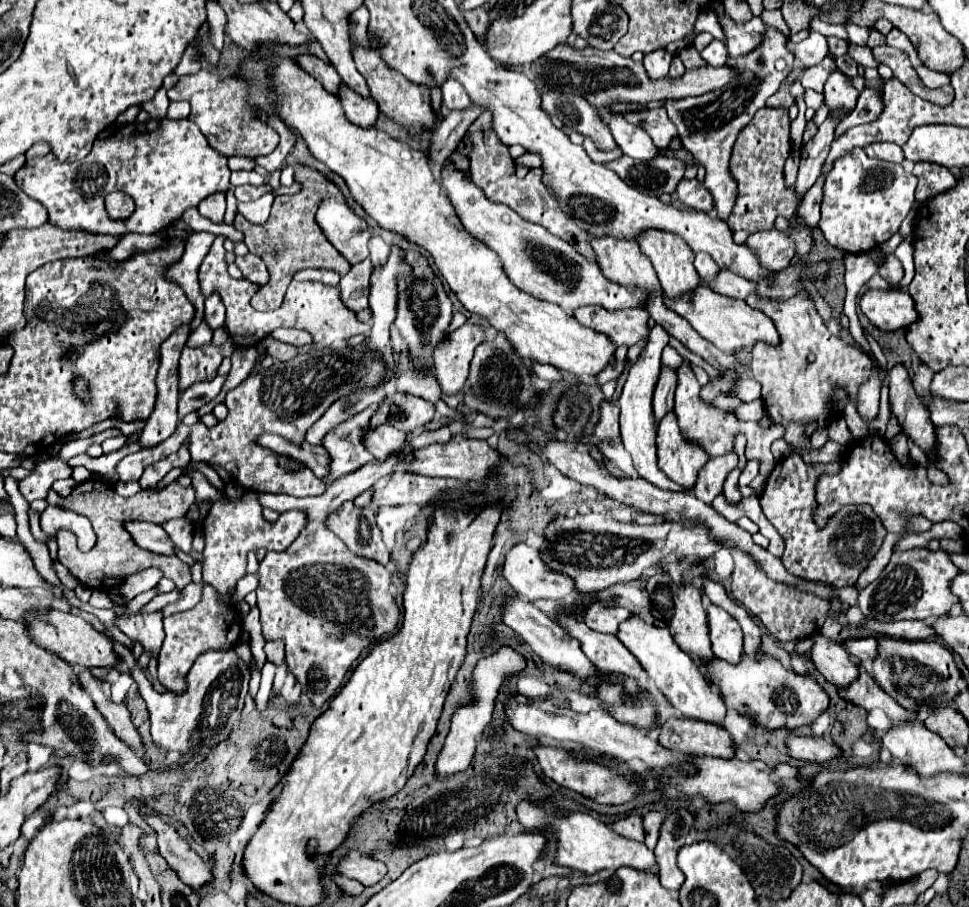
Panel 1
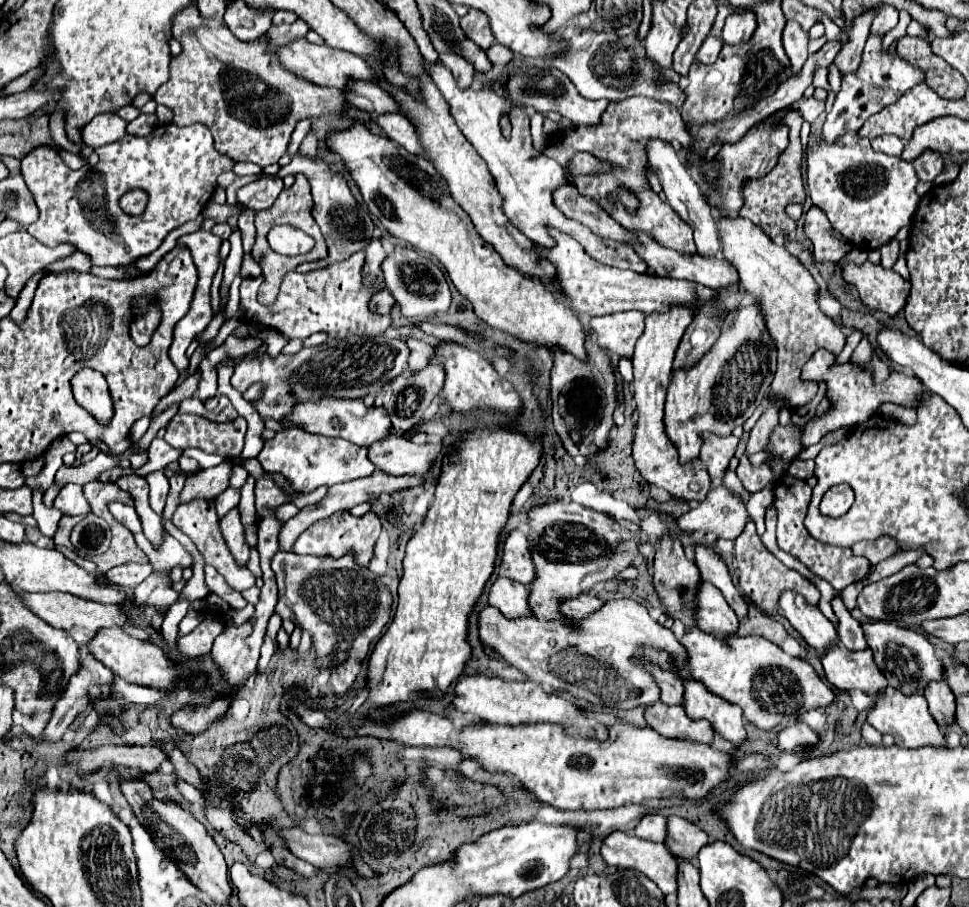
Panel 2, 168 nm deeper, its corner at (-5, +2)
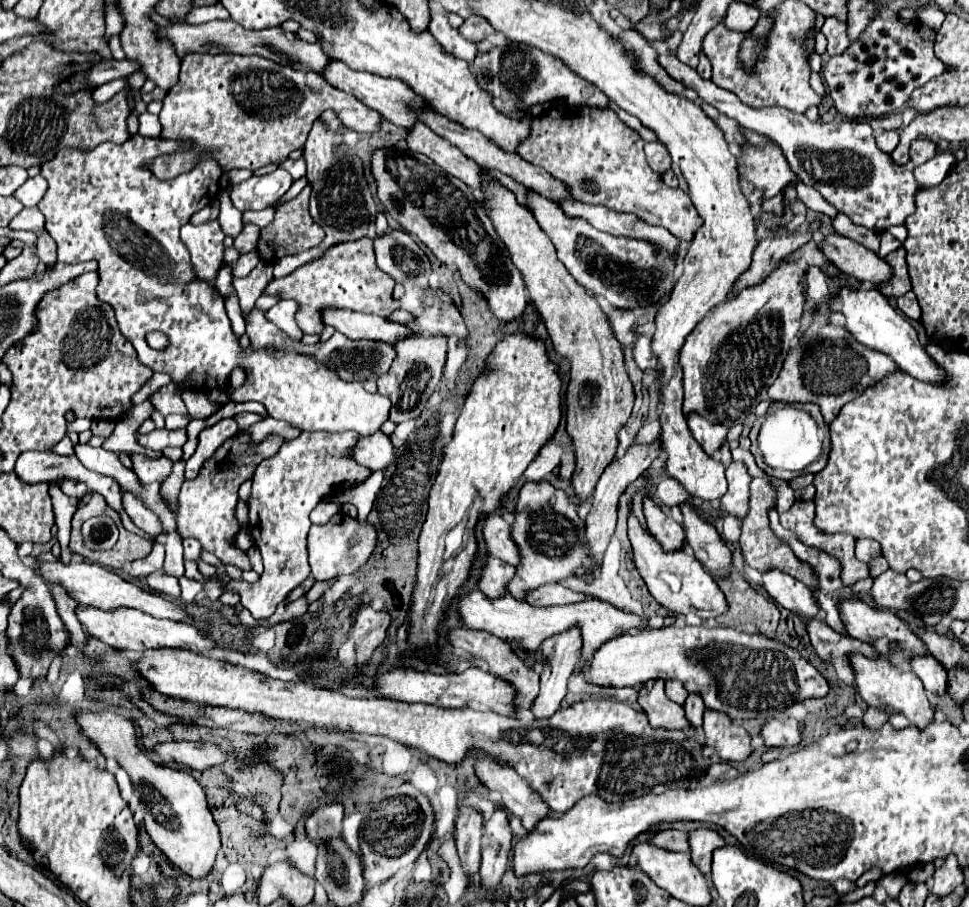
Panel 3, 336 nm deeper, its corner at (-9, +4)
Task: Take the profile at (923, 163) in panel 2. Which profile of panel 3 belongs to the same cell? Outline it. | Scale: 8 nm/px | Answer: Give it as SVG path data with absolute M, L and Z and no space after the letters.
M921 139L921 141L915 141L911 145L911 161L915 163L915 167L923 165L925 161L933 159L937 155L937 145L927 141L927 139Z

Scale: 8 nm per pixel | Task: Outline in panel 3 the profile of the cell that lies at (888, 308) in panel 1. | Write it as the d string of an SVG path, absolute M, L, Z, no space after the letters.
M831 233L825 241L819 243L819 247L839 271L843 271L849 277L855 277L859 283L871 283L873 287L879 287L891 281L891 265L877 253L865 249L863 245L847 237Z

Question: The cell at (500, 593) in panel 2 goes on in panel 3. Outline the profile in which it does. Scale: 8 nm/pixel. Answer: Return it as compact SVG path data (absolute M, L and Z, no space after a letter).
M489 557L487 565L483 567L483 577L479 579L479 589L489 597L489 599L497 599L507 595L507 585L511 583L511 579L515 577L515 567Z

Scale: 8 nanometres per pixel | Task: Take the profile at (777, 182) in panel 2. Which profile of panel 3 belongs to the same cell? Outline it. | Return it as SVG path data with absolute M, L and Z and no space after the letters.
M781 191L781 193L779 193L777 197L773 197L773 199L767 199L767 201L763 201L761 209L763 209L765 213L783 215L783 211L785 211L785 205L783 205L783 195L785 195L785 191Z

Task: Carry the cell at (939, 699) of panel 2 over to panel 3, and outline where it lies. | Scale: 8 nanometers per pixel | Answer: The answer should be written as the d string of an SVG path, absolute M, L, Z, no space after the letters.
M931 655L913 657L911 669L923 681L923 687L927 691L937 693L939 697L943 697L947 693L947 671L943 669L943 665L939 665L939 661L935 661L935 657L931 657Z

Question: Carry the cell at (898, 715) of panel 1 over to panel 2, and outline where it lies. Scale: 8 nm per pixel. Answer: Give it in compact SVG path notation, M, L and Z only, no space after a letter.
M837 643L821 655L821 663L827 681L841 691L859 689L871 697L877 697L887 687L887 679L873 661L871 649L853 653Z

